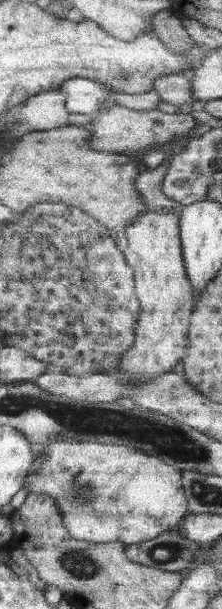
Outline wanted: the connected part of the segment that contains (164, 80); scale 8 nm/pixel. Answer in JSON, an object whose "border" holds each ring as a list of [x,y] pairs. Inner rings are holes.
{"border":[[[169,73],[157,77],[153,83],[153,90],[161,97],[162,101],[181,106],[193,102],[191,78],[186,74]]]}

